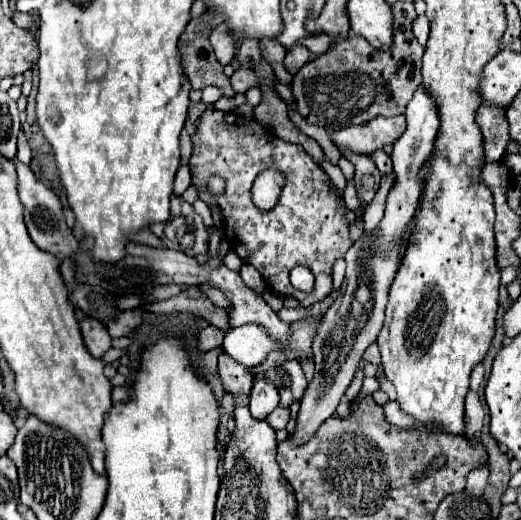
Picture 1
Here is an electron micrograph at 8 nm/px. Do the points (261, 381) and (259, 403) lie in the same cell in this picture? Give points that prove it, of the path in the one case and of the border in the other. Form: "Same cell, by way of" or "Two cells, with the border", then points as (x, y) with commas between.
Same cell, by way of (254, 392)

